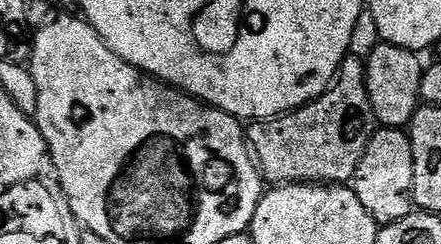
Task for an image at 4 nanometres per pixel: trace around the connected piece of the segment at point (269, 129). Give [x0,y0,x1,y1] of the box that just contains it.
[244,55,368,186]

